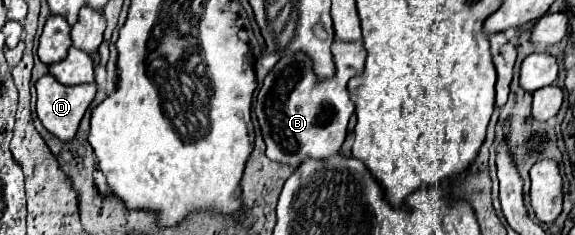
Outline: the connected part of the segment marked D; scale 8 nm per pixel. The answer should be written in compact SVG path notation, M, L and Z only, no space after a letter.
M44 75L36 83L36 91L38 91L36 111L42 125L64 143L74 139L78 125L96 95L96 87L94 85L66 87L58 83L52 75Z

